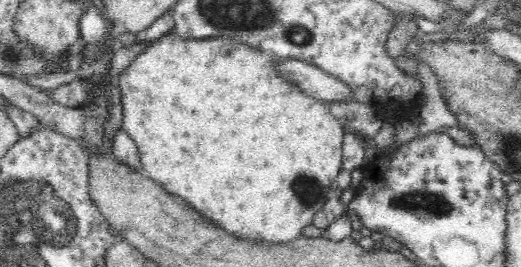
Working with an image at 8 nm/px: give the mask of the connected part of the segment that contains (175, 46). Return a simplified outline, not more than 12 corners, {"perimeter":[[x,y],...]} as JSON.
{"perimeter":[[230,39],[119,79],[139,167],[238,243],[288,244],[349,131]]}

